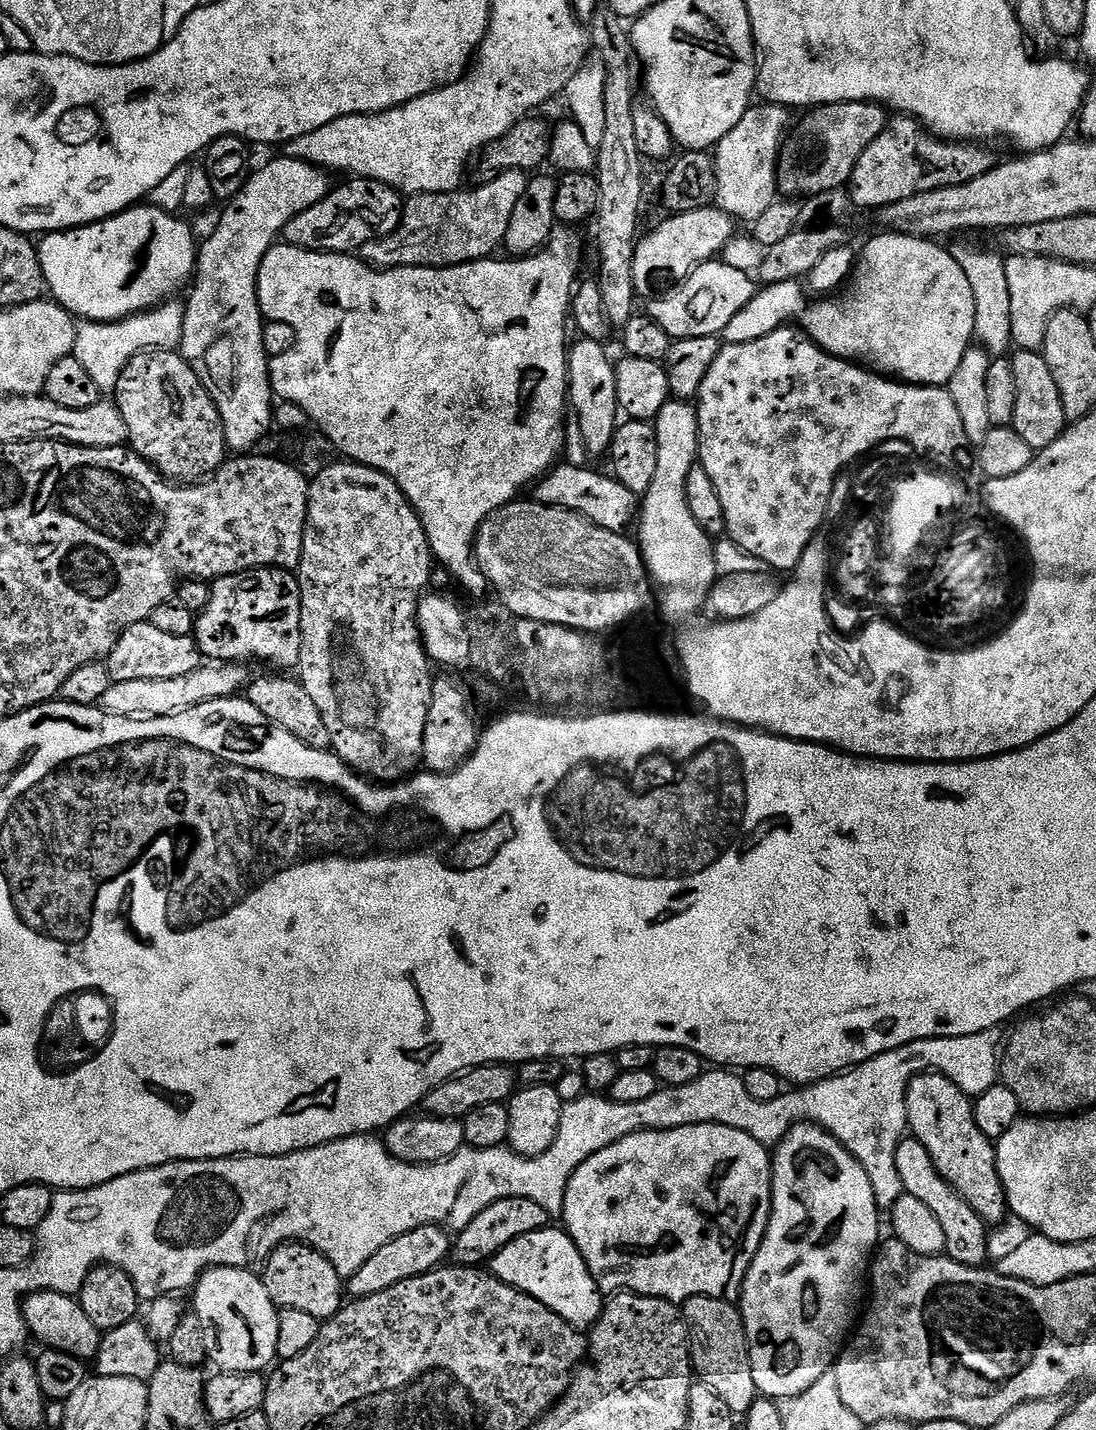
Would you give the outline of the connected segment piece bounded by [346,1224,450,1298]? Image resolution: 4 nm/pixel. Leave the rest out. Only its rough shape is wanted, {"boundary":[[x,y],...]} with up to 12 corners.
{"boundary":[[434,1224],[386,1242],[347,1277],[347,1295],[382,1294],[436,1271],[450,1236]]}

